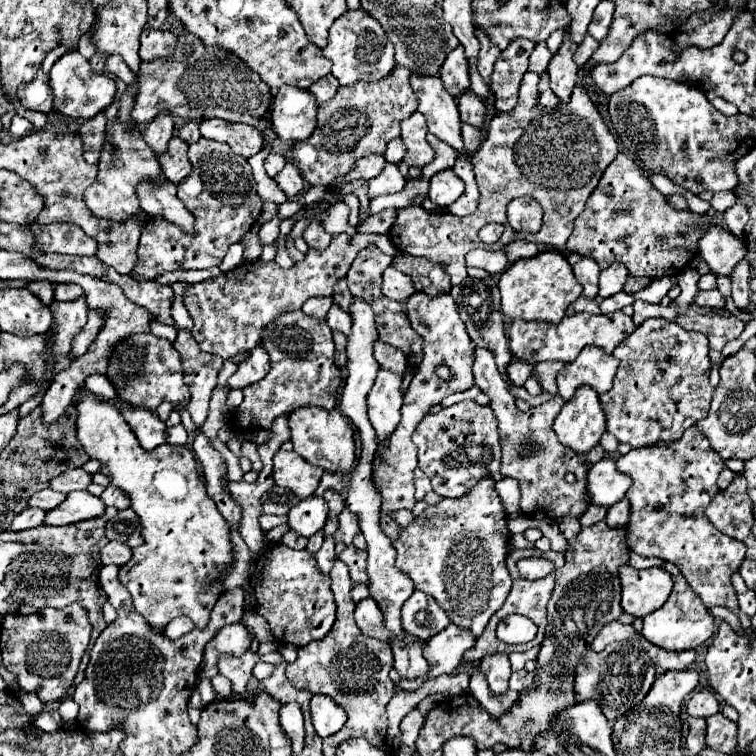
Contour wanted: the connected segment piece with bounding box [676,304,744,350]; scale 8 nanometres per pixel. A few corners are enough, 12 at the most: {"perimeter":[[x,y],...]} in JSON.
{"perimeter":[[692,304],[676,320],[706,334],[712,350],[738,338],[744,322]]}

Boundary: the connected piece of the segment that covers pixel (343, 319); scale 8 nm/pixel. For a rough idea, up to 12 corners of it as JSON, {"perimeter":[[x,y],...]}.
{"perimeter":[[334,304],[326,318],[330,330],[350,334],[352,316]]}

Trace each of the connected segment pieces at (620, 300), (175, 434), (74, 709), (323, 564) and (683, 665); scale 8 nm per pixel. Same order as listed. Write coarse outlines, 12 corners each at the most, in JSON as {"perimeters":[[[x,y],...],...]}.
{"perimeters":[[[618,292],[600,302],[602,314],[612,314],[636,300],[634,294]],[[182,424],[166,430],[168,444],[184,446],[188,432]],[[64,698],[58,706],[62,722],[72,722],[78,714],[78,704]],[[324,538],[322,548],[314,554],[324,574],[336,560],[334,538]],[[642,638],[654,666],[662,670],[688,670],[696,650],[668,652]]]}

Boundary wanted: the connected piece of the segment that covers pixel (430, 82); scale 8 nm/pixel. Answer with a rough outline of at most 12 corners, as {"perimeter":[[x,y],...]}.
{"perimeter":[[416,76],[410,86],[428,130],[464,150],[456,100],[440,76]]}

